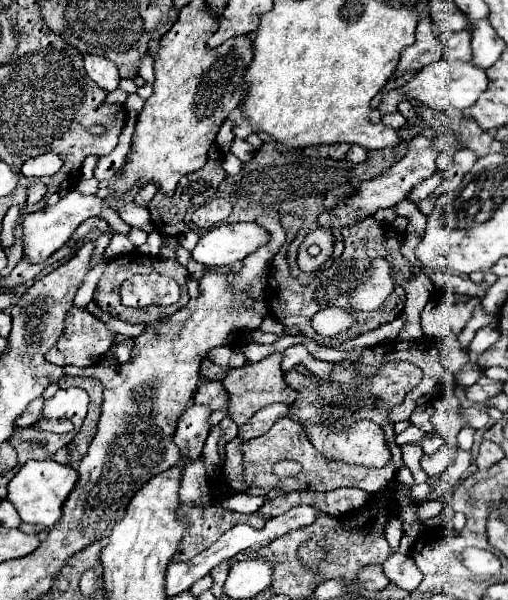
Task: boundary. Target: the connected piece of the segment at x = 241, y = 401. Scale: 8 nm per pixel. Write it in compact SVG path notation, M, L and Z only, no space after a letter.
M271 353L269 357L265 357L259 363L245 363L243 367L237 369L229 369L227 377L223 379L223 387L229 393L229 417L237 423L237 425L245 425L259 409L271 405L271 403L293 403L297 393L285 385L283 373L281 373L281 357L283 353Z

